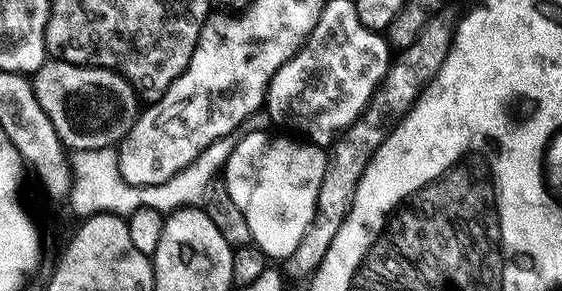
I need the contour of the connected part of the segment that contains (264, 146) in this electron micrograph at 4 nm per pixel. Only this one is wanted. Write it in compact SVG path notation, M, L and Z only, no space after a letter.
M249 130L242 135L241 141L235 146L231 158L224 166L223 183L235 206L239 206L243 218L247 218L247 226L253 235L252 243L266 257L275 256L281 260L293 253L317 215L317 194L323 182L327 152L317 144L304 144L301 140L292 140L289 136L272 136L265 131Z

